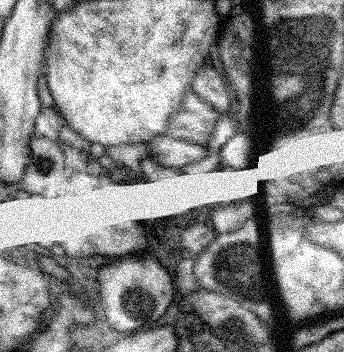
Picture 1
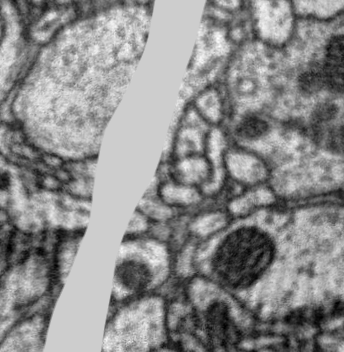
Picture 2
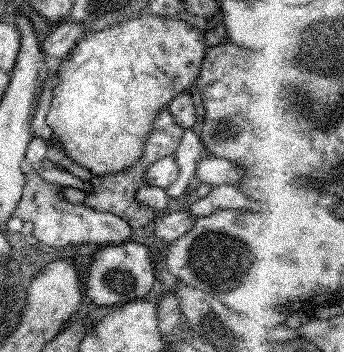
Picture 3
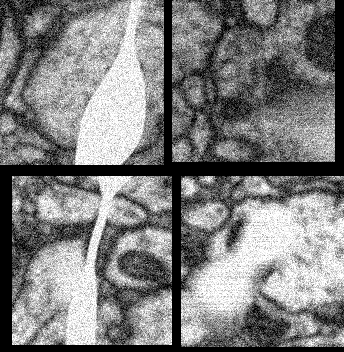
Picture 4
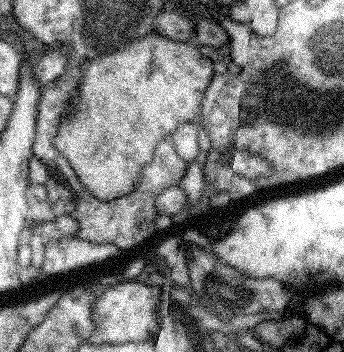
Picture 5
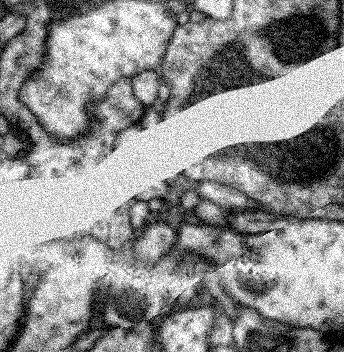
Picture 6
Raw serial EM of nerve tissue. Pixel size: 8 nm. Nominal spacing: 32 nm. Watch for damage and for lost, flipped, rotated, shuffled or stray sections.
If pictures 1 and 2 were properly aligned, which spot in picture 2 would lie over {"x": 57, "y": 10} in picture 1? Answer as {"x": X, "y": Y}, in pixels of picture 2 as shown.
{"x": 37, "y": 42}

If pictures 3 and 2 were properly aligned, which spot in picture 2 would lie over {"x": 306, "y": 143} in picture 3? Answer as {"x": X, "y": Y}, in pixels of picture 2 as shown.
{"x": 339, "y": 158}

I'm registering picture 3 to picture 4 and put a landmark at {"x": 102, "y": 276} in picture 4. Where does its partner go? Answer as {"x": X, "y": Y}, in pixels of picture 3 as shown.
{"x": 86, "y": 292}

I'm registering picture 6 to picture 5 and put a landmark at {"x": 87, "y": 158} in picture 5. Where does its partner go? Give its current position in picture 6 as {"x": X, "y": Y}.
{"x": 47, "y": 105}

